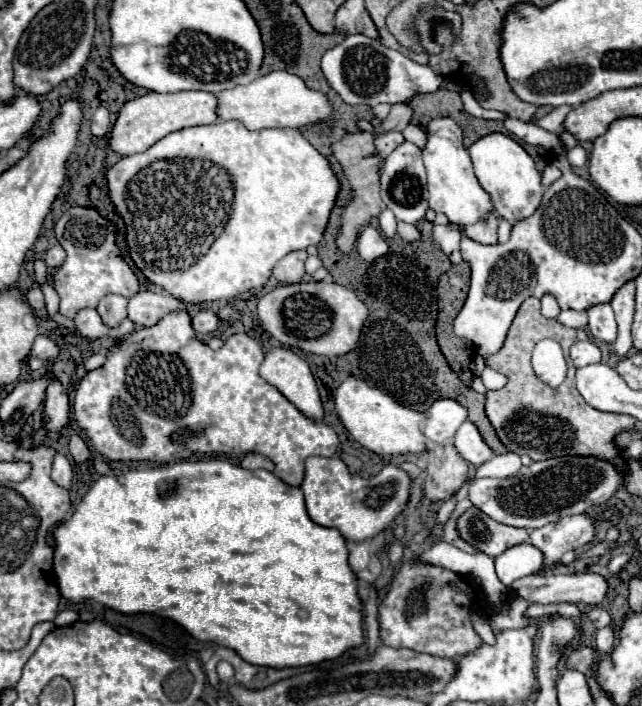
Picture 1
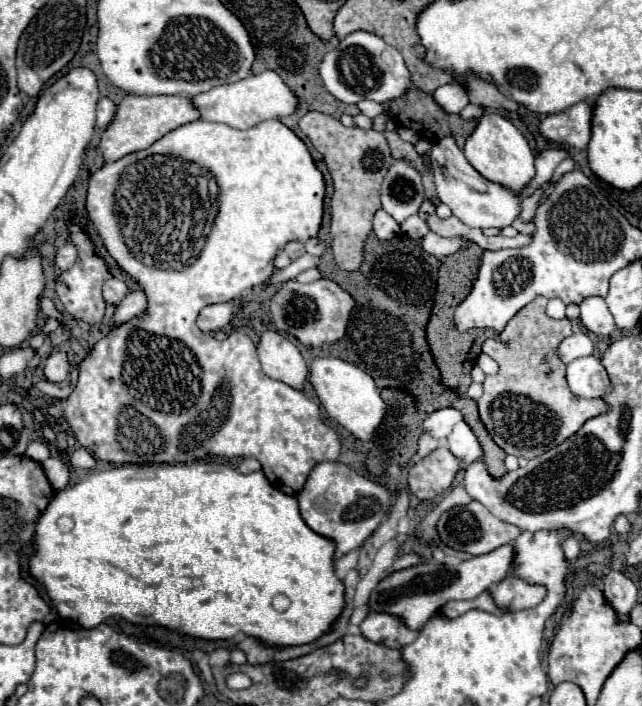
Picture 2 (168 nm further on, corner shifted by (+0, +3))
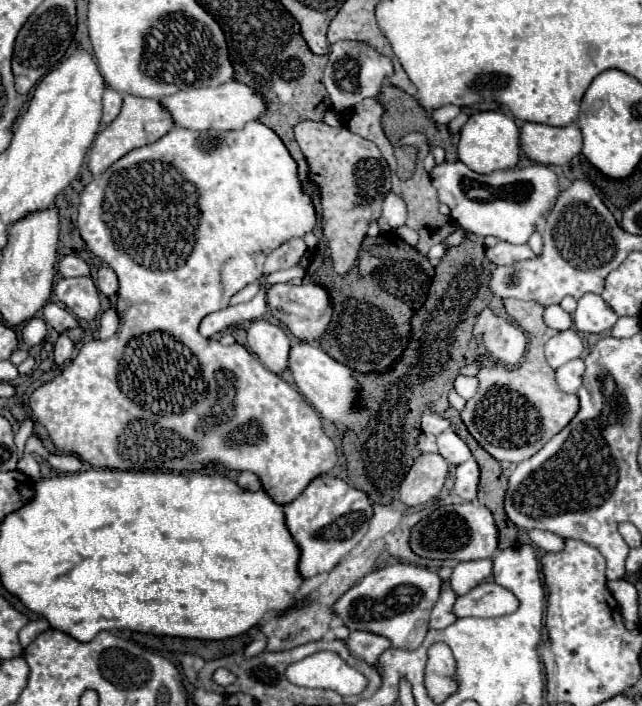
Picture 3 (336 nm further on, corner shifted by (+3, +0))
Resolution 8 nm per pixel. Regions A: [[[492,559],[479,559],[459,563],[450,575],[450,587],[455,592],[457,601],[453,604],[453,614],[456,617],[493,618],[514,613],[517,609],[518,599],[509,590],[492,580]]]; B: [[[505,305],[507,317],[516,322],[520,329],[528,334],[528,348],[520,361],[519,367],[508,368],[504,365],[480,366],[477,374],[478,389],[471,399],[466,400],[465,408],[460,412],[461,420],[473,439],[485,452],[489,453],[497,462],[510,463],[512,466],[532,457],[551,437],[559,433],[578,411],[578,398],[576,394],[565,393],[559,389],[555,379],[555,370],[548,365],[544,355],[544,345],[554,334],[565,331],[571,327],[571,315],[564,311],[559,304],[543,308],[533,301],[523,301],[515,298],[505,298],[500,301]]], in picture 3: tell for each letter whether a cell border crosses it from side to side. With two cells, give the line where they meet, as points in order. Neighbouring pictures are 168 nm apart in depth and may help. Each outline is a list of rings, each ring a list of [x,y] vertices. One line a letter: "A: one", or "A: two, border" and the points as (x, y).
A: two, border (490, 579), (485, 579), (474, 585), (467, 592), (457, 596)
B: two, border (544, 308), (542, 312), (543, 320), (558, 331)

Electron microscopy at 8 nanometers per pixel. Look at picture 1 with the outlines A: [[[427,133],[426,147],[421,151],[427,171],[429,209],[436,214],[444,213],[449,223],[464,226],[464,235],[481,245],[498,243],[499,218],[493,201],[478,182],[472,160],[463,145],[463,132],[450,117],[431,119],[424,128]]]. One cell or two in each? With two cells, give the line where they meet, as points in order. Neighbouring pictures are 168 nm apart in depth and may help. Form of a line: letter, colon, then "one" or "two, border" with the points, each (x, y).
A: two, border (494, 214), (490, 212), (472, 224), (464, 226)

